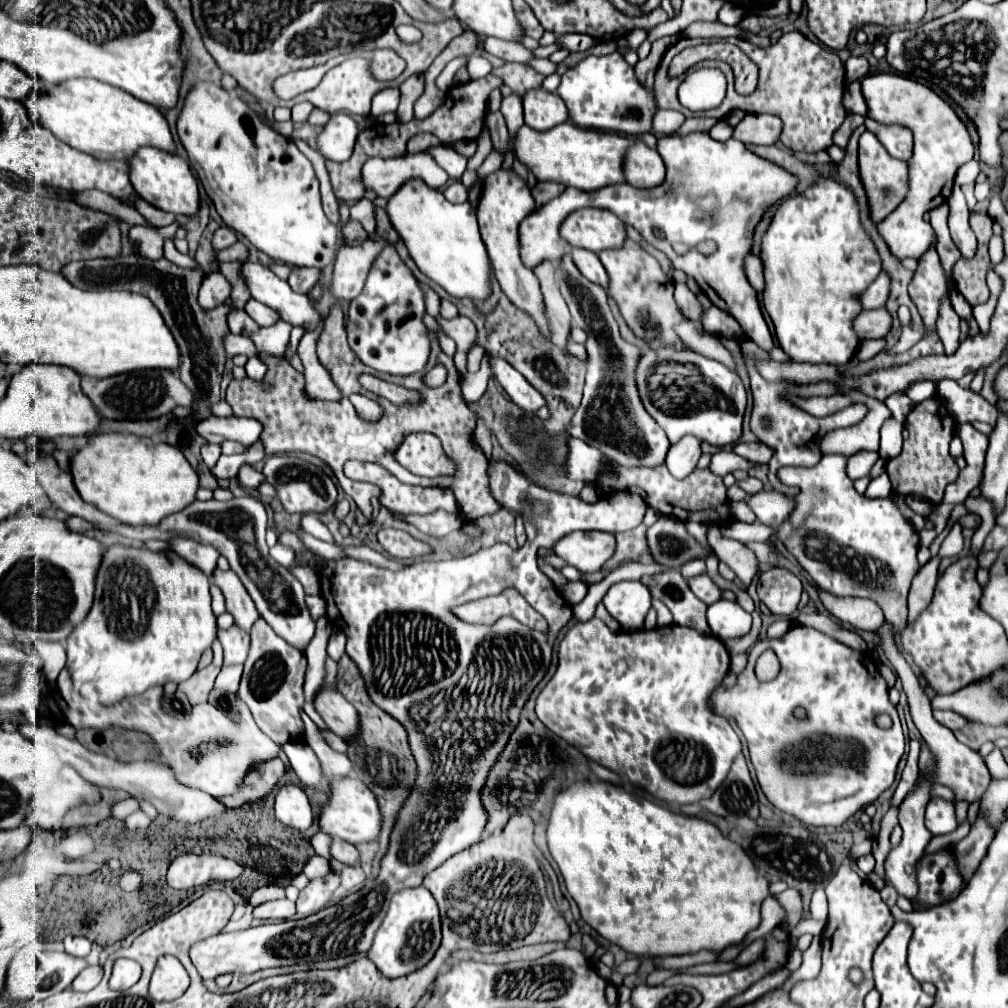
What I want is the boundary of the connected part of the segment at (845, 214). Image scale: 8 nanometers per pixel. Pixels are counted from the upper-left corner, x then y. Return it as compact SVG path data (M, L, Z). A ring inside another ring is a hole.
M824 178L804 194L782 200L762 240L762 262L766 268L764 308L774 322L776 340L784 354L794 362L848 364L860 344L852 332L852 320L862 312L862 306L854 296L864 292L880 274L880 256L864 234L854 196L842 184L836 184L836 180Z

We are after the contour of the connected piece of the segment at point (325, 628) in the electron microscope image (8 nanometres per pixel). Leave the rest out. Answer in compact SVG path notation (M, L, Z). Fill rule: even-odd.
M322 616L316 622L316 634L314 638L308 642L304 654L308 658L308 670L306 670L306 684L304 684L304 694L306 694L306 706L304 712L316 722L318 728L326 728L324 720L320 718L320 714L314 710L314 694L318 692L318 688L324 682L326 676L326 644L330 638L330 624L326 620L326 616Z

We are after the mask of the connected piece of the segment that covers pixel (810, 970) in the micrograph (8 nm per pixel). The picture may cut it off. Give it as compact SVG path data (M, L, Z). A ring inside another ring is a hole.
M816 936L812 940L812 944L808 946L808 950L804 952L804 962L802 966L792 972L792 976L788 978L788 982L782 986L784 990L790 990L792 982L798 982L798 980L810 980L810 978L816 978L818 972L820 972L820 956L822 956L822 946L820 946L820 936Z

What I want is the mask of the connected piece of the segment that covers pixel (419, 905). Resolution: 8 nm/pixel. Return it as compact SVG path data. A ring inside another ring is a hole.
M418 886L394 894L388 914L382 920L374 936L374 942L368 950L368 958L374 962L374 966L384 978L392 980L392 978L408 976L410 972L416 972L422 966L426 966L436 954L438 944L440 944L438 904L424 886Z

